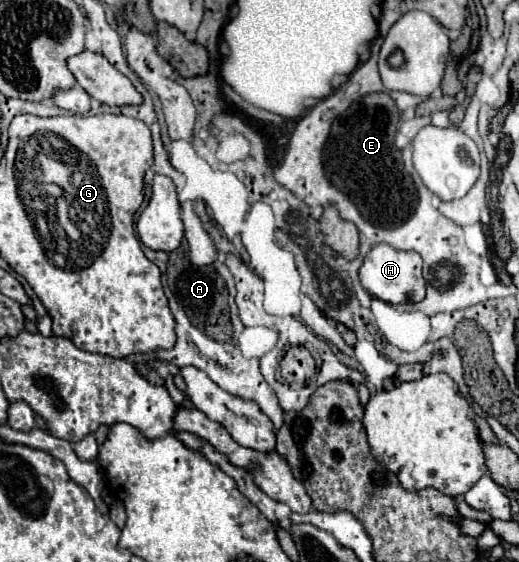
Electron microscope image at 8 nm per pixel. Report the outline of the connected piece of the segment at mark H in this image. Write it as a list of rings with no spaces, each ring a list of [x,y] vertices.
[[[376,244],[364,258],[360,268],[362,286],[374,296],[390,304],[420,302],[424,298],[424,278],[422,278],[422,258],[412,250],[396,250],[390,244]]]

